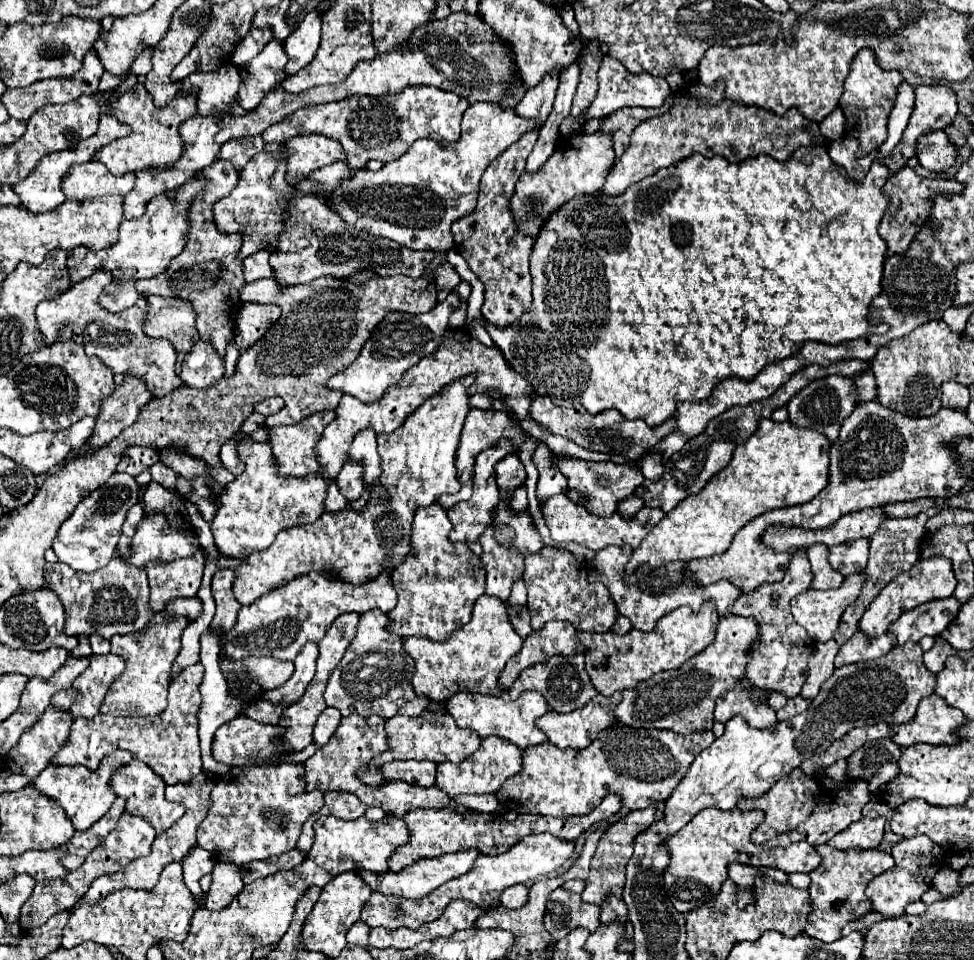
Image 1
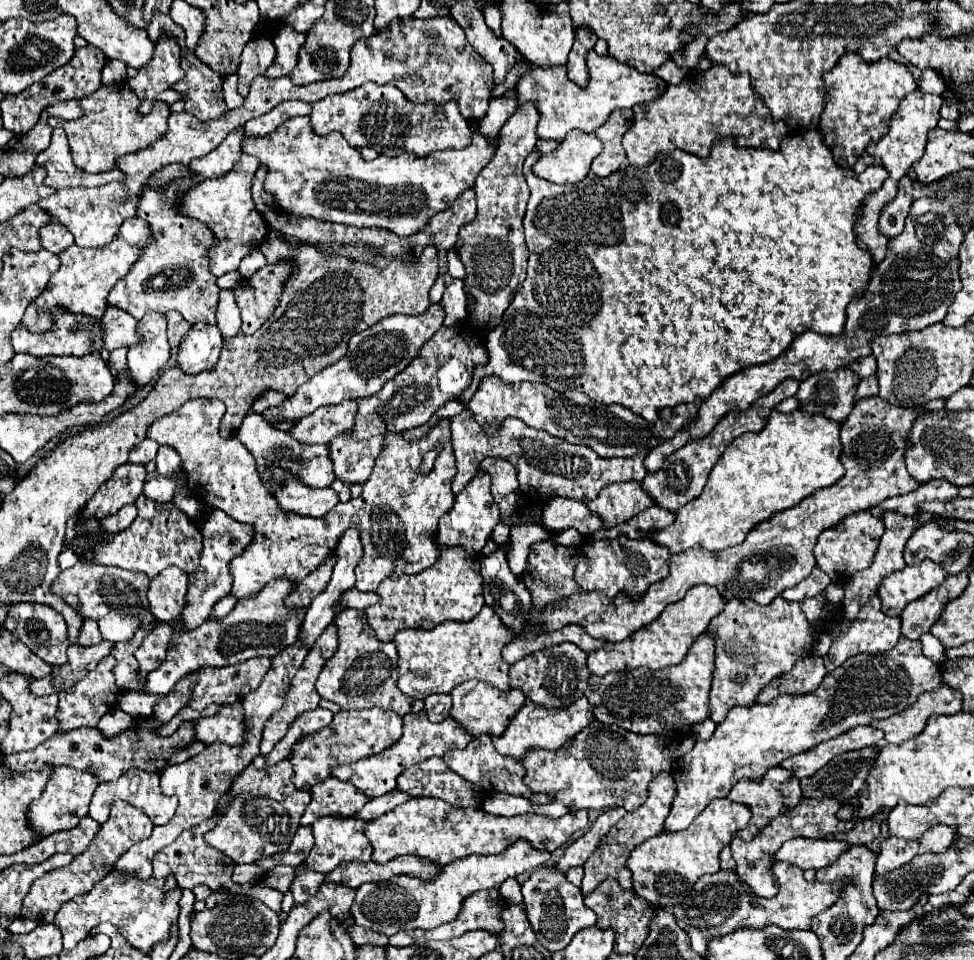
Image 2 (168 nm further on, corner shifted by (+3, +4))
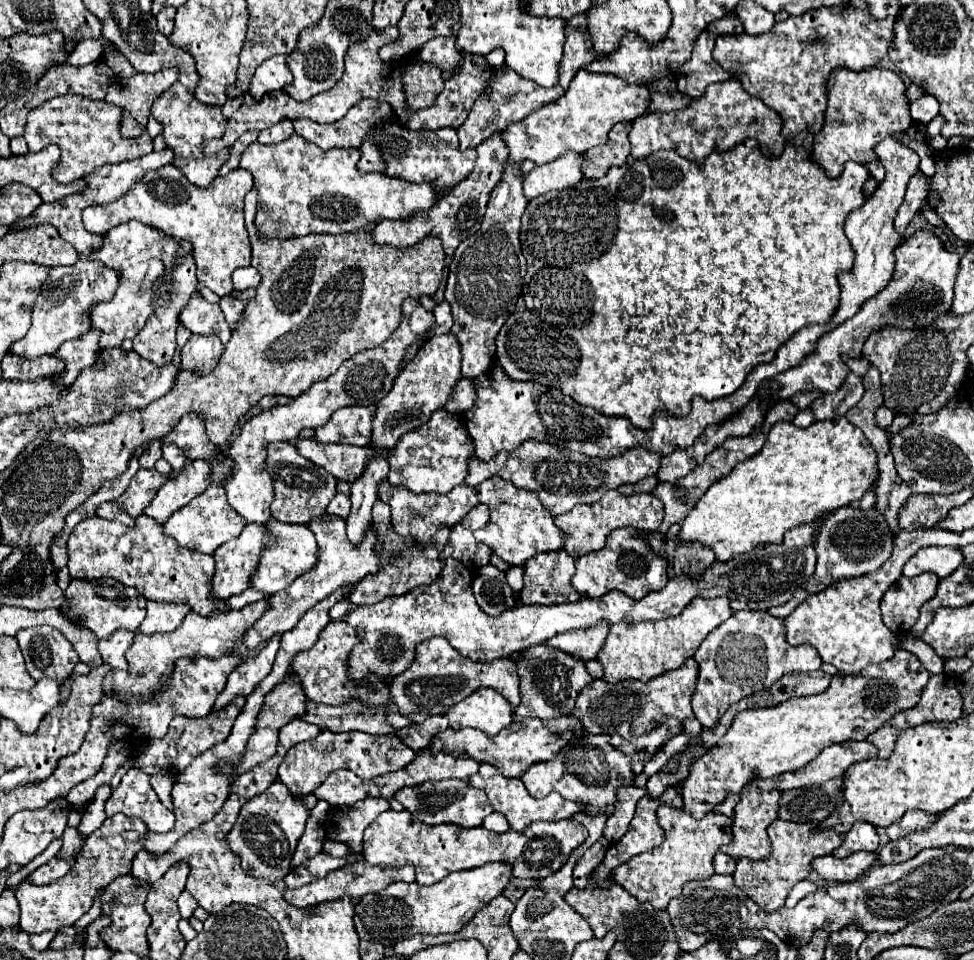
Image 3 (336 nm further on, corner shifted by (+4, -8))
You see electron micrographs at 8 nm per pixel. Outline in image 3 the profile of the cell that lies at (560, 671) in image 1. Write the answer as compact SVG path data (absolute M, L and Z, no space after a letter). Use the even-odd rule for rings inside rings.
M539 647L539 653L533 653L533 651L535 649L529 649L529 653L523 653L523 655L533 655L531 659L517 661L517 673L521 679L521 705L515 709L515 715L517 717L539 717L539 719L553 719L553 717L569 715L575 707L577 695L587 683L593 681L593 677L587 673L585 663L581 659L575 659L573 655L567 655L553 647Z

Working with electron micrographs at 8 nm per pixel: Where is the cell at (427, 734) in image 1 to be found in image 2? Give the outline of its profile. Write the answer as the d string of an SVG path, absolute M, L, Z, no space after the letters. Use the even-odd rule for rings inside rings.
M410 713L402 717L404 721L404 733L402 737L388 749L384 749L380 755L370 755L368 759L360 759L352 765L342 765L342 767L334 767L332 775L340 781L346 781L350 785L354 785L356 789L364 791L370 799L372 797L380 797L388 791L396 789L396 777L410 765L420 763L428 757L442 757L452 749L460 749L466 747L472 741L472 735L468 735L458 723L454 723L452 719L444 719L442 723L430 723L426 713Z

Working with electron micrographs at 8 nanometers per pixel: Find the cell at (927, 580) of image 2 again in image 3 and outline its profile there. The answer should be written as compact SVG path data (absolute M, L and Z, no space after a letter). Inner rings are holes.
M923 573L913 579L899 577L881 599L883 623L895 635L907 635L919 619L919 609L927 603L939 585L935 573Z

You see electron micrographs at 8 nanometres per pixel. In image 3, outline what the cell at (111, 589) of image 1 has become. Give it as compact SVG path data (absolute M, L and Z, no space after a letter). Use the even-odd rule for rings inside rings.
M73 579L65 591L65 603L61 607L61 613L67 615L67 619L71 619L71 623L91 629L99 639L107 639L111 635L111 631L115 631L119 627L137 631L139 623L145 617L145 605L147 605L147 599L143 599L143 595L139 595L139 591L135 591L133 587L125 587L119 581Z

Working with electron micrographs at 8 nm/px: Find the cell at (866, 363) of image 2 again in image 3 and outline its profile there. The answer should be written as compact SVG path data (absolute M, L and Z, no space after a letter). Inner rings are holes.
M859 357L859 359L847 359L847 367L849 367L855 375L863 377L863 375L867 373L867 369L871 367L871 363L869 363L865 357Z

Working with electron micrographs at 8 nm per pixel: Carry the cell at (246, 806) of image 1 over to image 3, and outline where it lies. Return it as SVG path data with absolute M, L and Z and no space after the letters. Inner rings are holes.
M275 781L265 793L247 801L227 837L231 849L241 857L241 867L245 873L259 879L269 879L271 883L281 881L291 871L291 857L295 853L297 841L305 831L305 821L315 803L315 795L293 797L281 781Z

